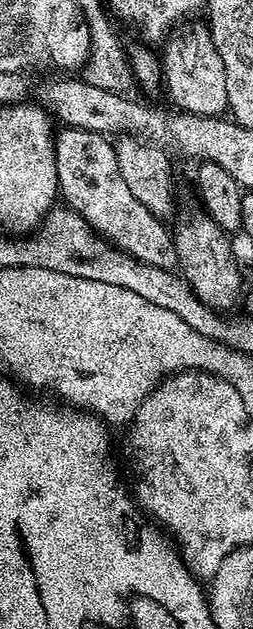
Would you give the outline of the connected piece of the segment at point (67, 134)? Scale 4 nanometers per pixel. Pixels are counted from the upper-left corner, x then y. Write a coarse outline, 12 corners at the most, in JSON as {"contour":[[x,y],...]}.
{"contour":[[105,134],[55,136],[59,194],[104,239],[177,266]]}

